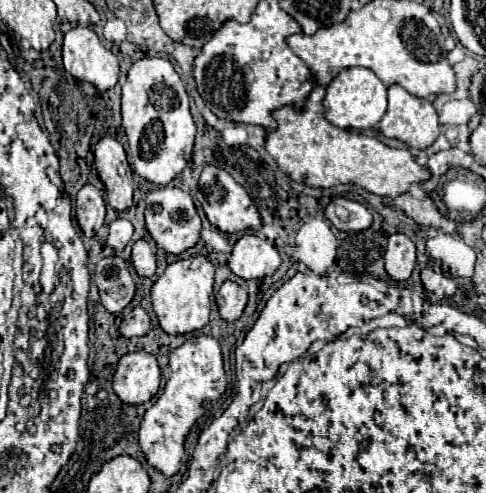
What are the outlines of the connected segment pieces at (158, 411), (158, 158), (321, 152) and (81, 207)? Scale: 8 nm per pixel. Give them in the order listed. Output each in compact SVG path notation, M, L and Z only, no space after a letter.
M199 335L173 349L169 355L171 377L165 383L163 395L153 403L139 427L139 447L149 465L163 475L175 475L183 457L183 443L191 425L225 393L227 377L221 359L221 347L211 335Z
M143 57L129 69L121 97L123 127L131 149L131 167L143 179L167 185L191 159L195 121L189 111L189 97L181 77L165 57Z
M317 85L303 109L287 105L273 113L277 129L267 135L265 149L293 181L301 181L317 189L351 183L381 197L399 197L407 193L413 183L425 183L431 179L431 173L421 167L407 149L391 149L375 137L331 125L323 115L323 99L325 87Z
M89 183L83 185L81 191L77 193L75 215L77 215L77 223L83 235L93 237L105 221L105 201L103 201L101 191Z

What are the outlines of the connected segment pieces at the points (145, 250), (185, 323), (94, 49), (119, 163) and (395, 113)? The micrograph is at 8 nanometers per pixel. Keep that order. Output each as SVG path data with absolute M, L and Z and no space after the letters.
M145 239L137 241L133 245L133 253L131 253L131 265L137 271L139 277L153 277L155 275L155 253L151 251L149 243Z
M191 255L167 265L165 273L151 287L153 311L159 319L159 325L169 335L191 333L209 323L209 311L213 299L215 267L203 255Z
M75 27L63 39L63 65L79 81L89 81L107 91L119 79L117 57L99 41L89 27Z
M105 137L101 139L93 148L94 154L94 166L97 167L97 173L99 173L99 179L103 181L105 185L105 191L107 191L107 203L115 209L115 211L125 211L131 207L131 201L133 201L133 171L127 163L127 157L125 157L125 149L123 145L117 141L117 139L111 139L111 137Z
M389 87L389 109L379 121L385 137L399 139L415 149L425 149L439 137L437 111L427 99L409 95L403 87Z

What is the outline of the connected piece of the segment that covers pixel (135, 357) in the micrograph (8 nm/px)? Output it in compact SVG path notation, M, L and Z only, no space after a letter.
M135 351L119 359L113 375L113 391L123 403L147 403L159 391L159 365L155 355Z

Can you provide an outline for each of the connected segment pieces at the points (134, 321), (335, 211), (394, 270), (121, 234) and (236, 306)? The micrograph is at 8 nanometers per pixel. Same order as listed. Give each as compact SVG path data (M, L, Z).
M137 305L137 307L133 307L133 311L123 319L119 331L121 331L125 337L141 337L141 335L145 335L149 329L151 329L151 319L149 319L147 311L145 311L141 305Z
M335 199L327 205L325 217L339 229L339 231L365 231L373 225L373 215L369 209L357 201L349 199Z
M395 233L387 241L383 257L385 257L385 271L389 273L389 277L395 281L405 281L411 277L417 263L415 243L407 235Z
M117 217L111 225L109 225L109 237L107 237L107 245L113 247L115 251L123 251L125 245L129 243L133 235L133 225L129 219L125 217Z
M225 281L219 289L217 305L219 305L219 315L225 321L237 321L247 305L247 291L233 281Z

